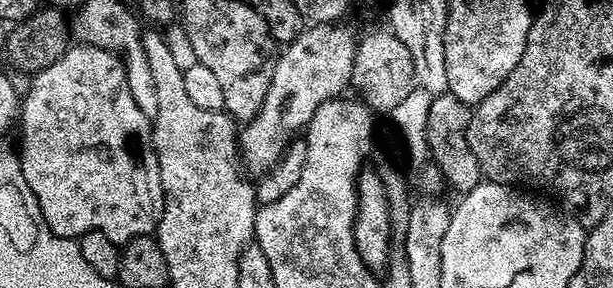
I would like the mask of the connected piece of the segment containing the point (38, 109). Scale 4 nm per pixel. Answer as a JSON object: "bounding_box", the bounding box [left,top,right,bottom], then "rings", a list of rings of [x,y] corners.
{"bounding_box":[17,44,163,243],"rings":[[[72,44],[57,60],[49,63],[41,72],[30,78],[31,86],[21,97],[21,123],[23,121],[23,146],[18,146],[17,156],[19,166],[25,175],[25,183],[29,191],[37,199],[39,208],[37,212],[45,219],[45,223],[51,228],[52,233],[59,237],[73,237],[78,239],[83,233],[89,231],[101,231],[109,235],[117,243],[126,243],[135,236],[154,234],[159,227],[159,220],[163,214],[163,188],[161,187],[161,175],[155,150],[151,148],[151,122],[152,118],[137,107],[133,95],[129,91],[127,82],[127,67],[118,53],[112,53],[110,48],[103,45]]]}

